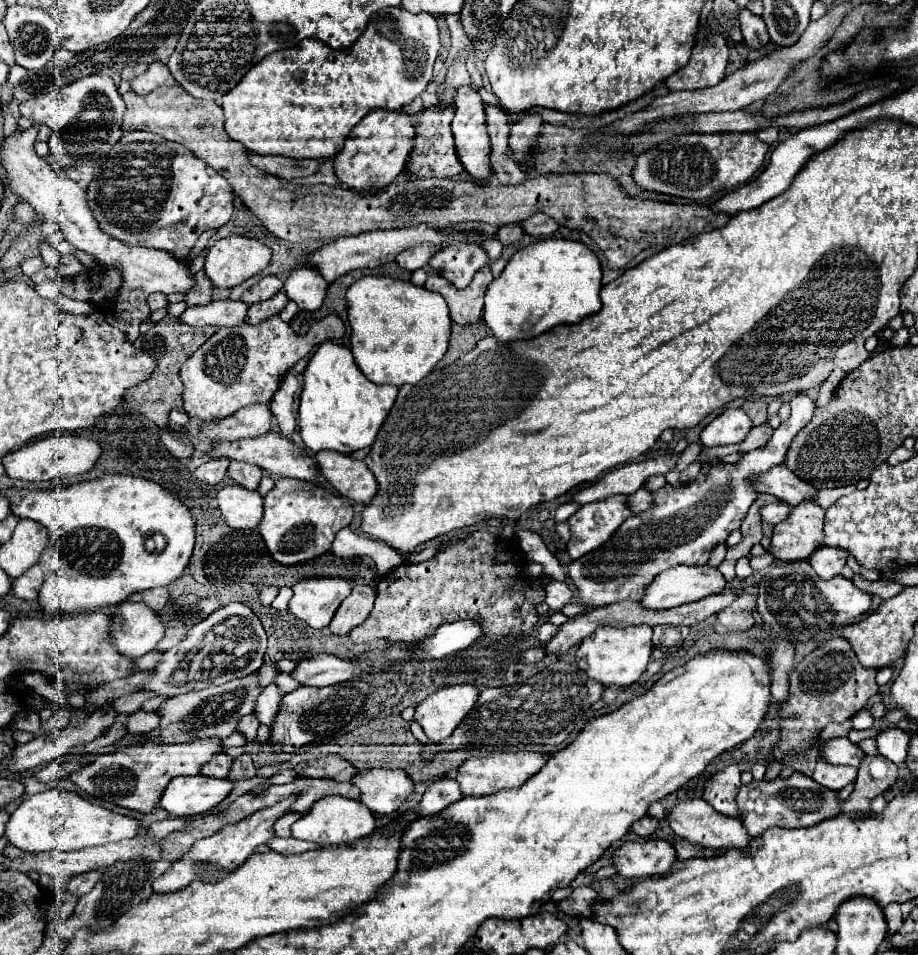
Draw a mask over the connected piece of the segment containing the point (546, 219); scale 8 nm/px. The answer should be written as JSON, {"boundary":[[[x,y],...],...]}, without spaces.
{"boundary":[[[534,214],[532,218],[524,220],[522,226],[524,226],[524,232],[534,238],[548,238],[560,228],[560,224],[546,214]]]}

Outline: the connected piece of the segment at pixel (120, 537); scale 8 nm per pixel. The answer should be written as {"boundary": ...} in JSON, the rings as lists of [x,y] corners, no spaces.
{"boundary":[[[114,474],[54,490],[6,488],[4,496],[10,500],[12,512],[18,518],[30,518],[50,532],[48,576],[38,592],[38,604],[48,614],[68,616],[76,612],[94,612],[118,606],[134,592],[168,586],[182,576],[194,550],[194,520],[186,506],[162,486],[144,478]]]}

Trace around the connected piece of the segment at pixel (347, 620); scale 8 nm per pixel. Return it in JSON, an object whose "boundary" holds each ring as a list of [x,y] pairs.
{"boundary":[[[356,584],[352,594],[340,604],[340,608],[334,614],[334,620],[330,622],[328,628],[340,636],[348,634],[354,626],[362,624],[368,618],[374,598],[376,598],[376,590],[372,586]]]}

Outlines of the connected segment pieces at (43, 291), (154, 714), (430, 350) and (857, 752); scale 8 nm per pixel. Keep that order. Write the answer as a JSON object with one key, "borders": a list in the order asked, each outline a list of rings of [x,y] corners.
{"borders":[[[[60,280],[42,282],[42,284],[36,284],[34,288],[36,288],[36,292],[38,292],[40,296],[44,296],[44,298],[52,298],[52,300],[56,300],[56,298],[62,296],[62,284],[60,284]]],[[[138,710],[134,712],[130,718],[128,718],[128,732],[150,732],[154,728],[158,728],[162,716],[158,710],[152,710],[152,712],[146,712],[146,710]]],[[[364,276],[346,292],[352,326],[350,348],[362,374],[374,384],[418,384],[442,360],[450,340],[450,312],[438,292],[388,276]]],[[[836,738],[836,740],[830,740],[824,744],[822,756],[830,764],[848,764],[848,766],[858,768],[866,754],[858,744],[852,744],[848,738]]]]}

